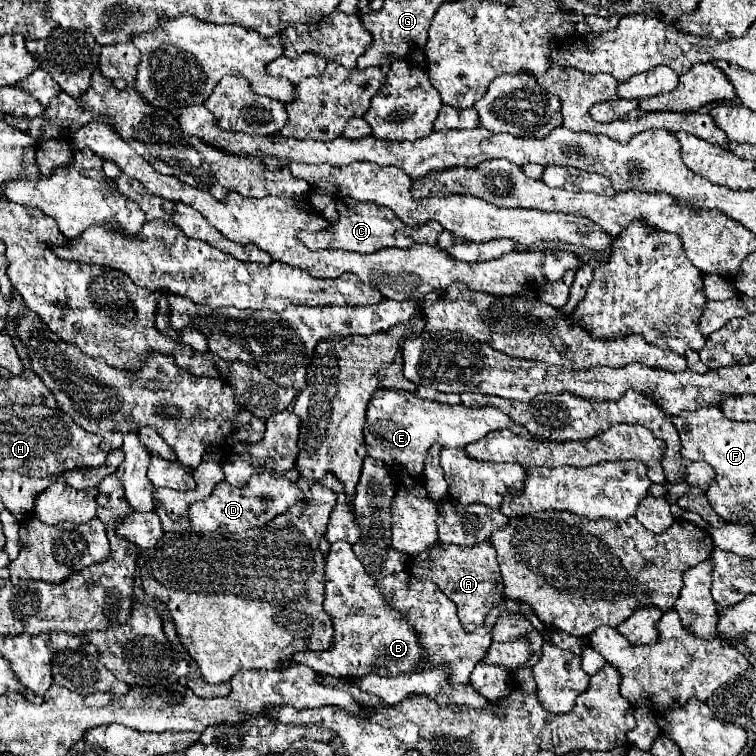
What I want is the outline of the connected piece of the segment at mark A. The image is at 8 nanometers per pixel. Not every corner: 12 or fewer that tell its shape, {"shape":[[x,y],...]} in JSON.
{"shape":[[434,544],[410,572],[456,604],[466,632],[504,598],[496,550]]}

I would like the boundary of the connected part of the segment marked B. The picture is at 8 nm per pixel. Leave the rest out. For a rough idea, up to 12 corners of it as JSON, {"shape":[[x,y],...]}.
{"shape":[[346,542],[328,552],[328,652],[334,678],[422,670],[426,650]]}

